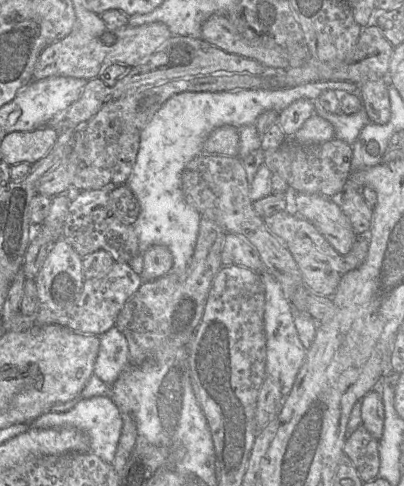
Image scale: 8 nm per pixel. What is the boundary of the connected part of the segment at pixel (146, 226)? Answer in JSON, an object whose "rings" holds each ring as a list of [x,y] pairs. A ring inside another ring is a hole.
{"rings":[[[329,80],[305,83],[290,88],[232,90],[228,92],[182,92],[169,98],[146,127],[141,130],[137,158],[133,170],[124,184],[133,192],[140,205],[140,213],[133,224],[138,238],[138,254],[128,263],[132,270],[140,276],[146,250],[153,245],[164,245],[170,250],[173,257],[170,272],[176,275],[183,275],[186,272],[194,254],[201,214],[185,201],[182,191],[182,172],[191,160],[203,153],[204,141],[213,130],[224,125],[234,126],[237,129],[246,125],[254,125],[257,117],[265,111],[274,110],[280,113],[301,98],[316,101],[326,90],[334,90],[339,94],[353,93],[359,96],[359,86],[360,84],[348,81]]]}

